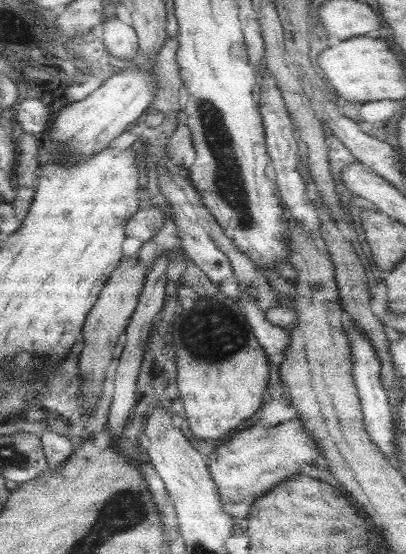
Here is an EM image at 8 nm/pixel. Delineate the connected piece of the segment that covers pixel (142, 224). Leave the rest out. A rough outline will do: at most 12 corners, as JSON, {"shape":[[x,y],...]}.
{"shape":[[143,207],[128,220],[126,236],[141,244],[164,227],[167,215]]}

